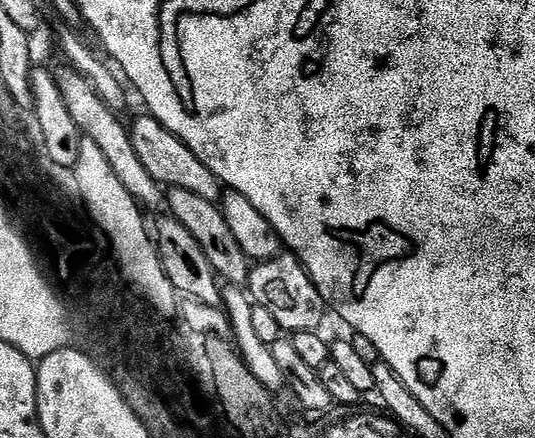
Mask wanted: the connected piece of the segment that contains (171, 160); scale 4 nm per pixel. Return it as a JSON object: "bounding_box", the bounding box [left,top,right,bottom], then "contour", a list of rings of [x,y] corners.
{"bounding_box":[128,116,223,202],"contour":[[[144,116],[135,118],[133,125],[131,121],[128,126],[129,139],[135,155],[139,155],[143,167],[147,167],[150,172],[151,179],[158,181],[162,187],[193,191],[195,195],[203,195],[203,199],[220,202],[223,192],[221,180],[201,162],[199,155],[195,155],[195,151],[191,151],[191,147],[180,141],[170,129],[163,127],[156,117]]]}

